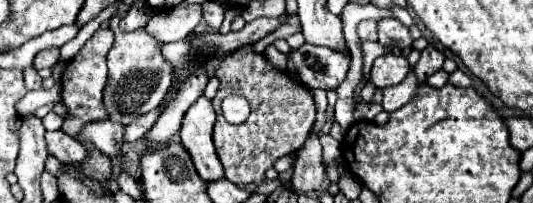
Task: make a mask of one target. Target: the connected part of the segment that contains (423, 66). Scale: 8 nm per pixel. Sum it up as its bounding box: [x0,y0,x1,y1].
[413,45,445,81]

